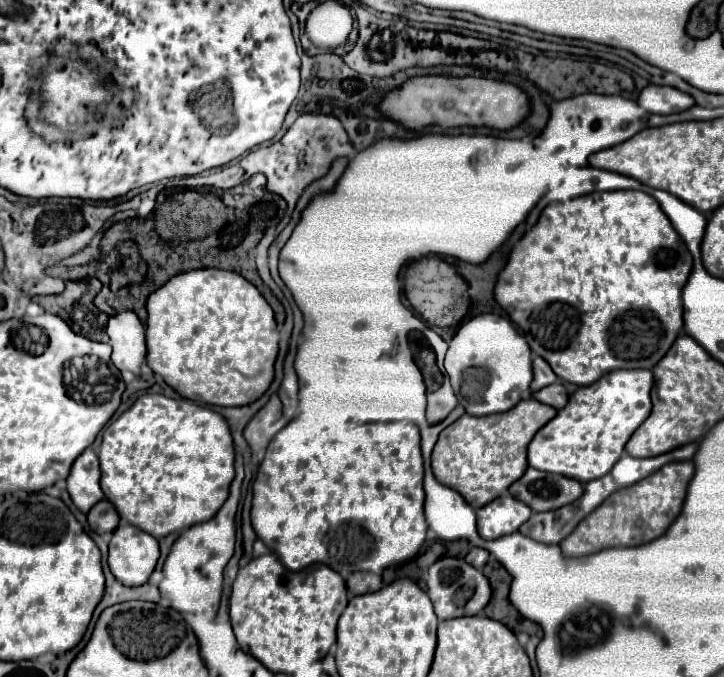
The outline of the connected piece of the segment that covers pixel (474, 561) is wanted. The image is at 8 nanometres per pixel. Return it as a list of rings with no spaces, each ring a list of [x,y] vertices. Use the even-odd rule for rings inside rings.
[[[472,548],[470,552],[468,552],[468,556],[466,556],[466,560],[468,560],[468,564],[472,564],[472,566],[476,566],[476,568],[484,568],[484,564],[488,562],[488,552],[486,550],[480,550],[480,548]]]

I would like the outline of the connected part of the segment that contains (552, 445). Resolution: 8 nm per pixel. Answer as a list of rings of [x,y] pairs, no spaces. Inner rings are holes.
[[[614,370],[596,384],[578,388],[568,404],[534,436],[528,446],[528,462],[532,468],[580,480],[582,484],[596,480],[612,470],[622,458],[624,446],[634,430],[648,418],[652,410],[650,390],[654,386],[652,372],[646,370]]]

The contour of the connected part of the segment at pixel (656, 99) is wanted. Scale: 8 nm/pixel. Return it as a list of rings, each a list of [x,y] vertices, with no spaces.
[[[646,86],[640,96],[638,104],[652,114],[672,114],[672,112],[684,112],[694,106],[694,98],[686,92],[680,92],[672,86]]]

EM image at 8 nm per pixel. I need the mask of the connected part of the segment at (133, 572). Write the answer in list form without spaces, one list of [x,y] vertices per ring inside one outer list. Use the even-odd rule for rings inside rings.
[[[120,524],[110,540],[108,566],[124,586],[142,586],[148,582],[160,558],[158,540],[148,532]]]

